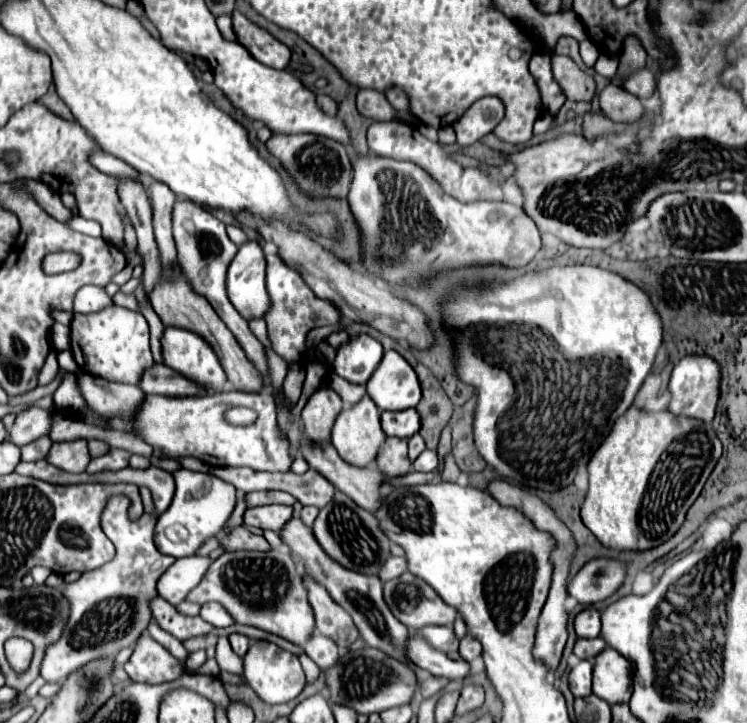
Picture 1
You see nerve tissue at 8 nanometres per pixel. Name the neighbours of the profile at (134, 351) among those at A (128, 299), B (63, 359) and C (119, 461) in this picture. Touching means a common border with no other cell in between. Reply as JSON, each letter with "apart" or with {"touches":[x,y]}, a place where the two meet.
{"A":{"touches":[125,307]},"B":{"touches":[74,358]},"C":"apart"}

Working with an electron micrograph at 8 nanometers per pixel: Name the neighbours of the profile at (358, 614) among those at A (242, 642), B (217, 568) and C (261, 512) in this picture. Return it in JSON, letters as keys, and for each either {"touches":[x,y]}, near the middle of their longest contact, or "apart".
{"A":"apart","B":{"touches":[295,560]},"C":{"touches":[285,523]}}

